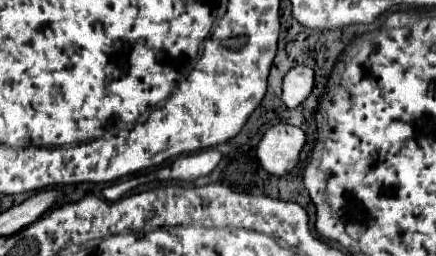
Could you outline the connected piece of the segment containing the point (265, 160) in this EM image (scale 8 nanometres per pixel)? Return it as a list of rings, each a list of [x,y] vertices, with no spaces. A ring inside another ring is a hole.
[[[278,123],[278,125],[272,125],[260,139],[256,157],[264,171],[268,171],[270,175],[282,177],[298,163],[298,153],[302,145],[304,145],[302,129],[294,125]]]

